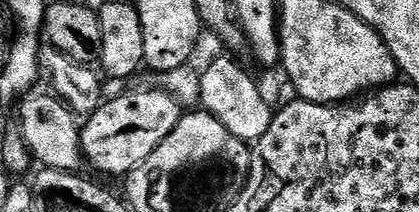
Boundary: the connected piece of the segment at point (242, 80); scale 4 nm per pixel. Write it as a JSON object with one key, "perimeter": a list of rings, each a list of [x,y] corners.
{"perimeter":[[[217,57],[205,70],[200,70],[201,91],[200,104],[204,112],[211,114],[231,135],[235,135],[240,141],[252,143],[260,139],[263,131],[271,127],[274,110],[269,109],[265,97],[261,94],[259,86],[253,82],[252,77],[243,69],[240,69],[229,57]]]}

